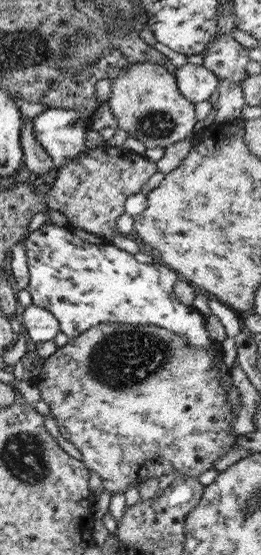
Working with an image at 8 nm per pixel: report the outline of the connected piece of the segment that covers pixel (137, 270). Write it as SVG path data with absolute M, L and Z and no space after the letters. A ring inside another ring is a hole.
M46 220L38 230L30 232L22 243L26 248L25 255L29 274L26 289L31 296L31 304L45 308L54 315L62 334L66 334L69 339L74 338L87 328L100 323L152 324L170 332L177 332L185 338L187 346L192 348L207 348L207 346L213 348L214 346L213 368L218 368L220 371L219 383L225 388L225 395L229 401L229 407L233 410L233 416L237 416L237 412L240 410L240 396L236 388L232 386L231 372L228 372L222 363L220 342L216 342L208 336L206 318L203 314L194 309L192 305L180 304L176 298L173 286L178 276L171 268L155 262L151 264L137 262L129 252L116 248L107 239L69 225L56 226L50 220Z

